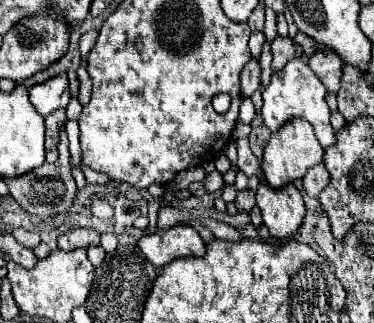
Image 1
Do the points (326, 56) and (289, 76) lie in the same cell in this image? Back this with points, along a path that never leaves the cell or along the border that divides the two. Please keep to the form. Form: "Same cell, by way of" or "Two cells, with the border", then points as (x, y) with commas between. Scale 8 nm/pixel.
Two cells, with the border (308, 63), (310, 69), (312, 69), (312, 71), (316, 73), (318, 79), (322, 81), (324, 87), (326, 87), (326, 89), (329, 92)

